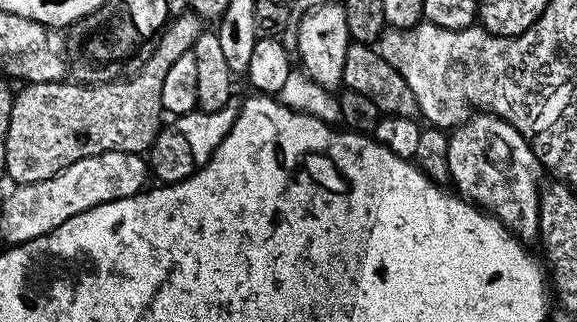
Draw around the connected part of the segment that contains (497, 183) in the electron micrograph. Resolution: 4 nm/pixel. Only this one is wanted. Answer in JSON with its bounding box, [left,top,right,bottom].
[448,111,541,242]

